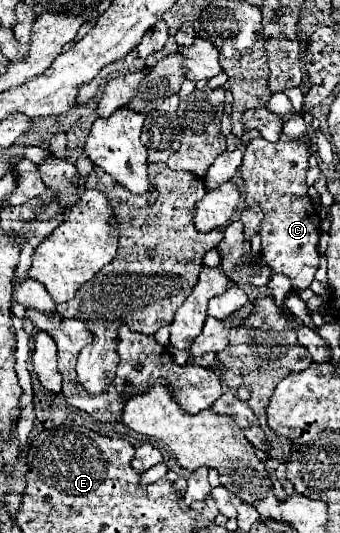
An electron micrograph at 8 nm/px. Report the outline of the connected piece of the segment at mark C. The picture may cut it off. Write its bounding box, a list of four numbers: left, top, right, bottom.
[242,137,320,291]

